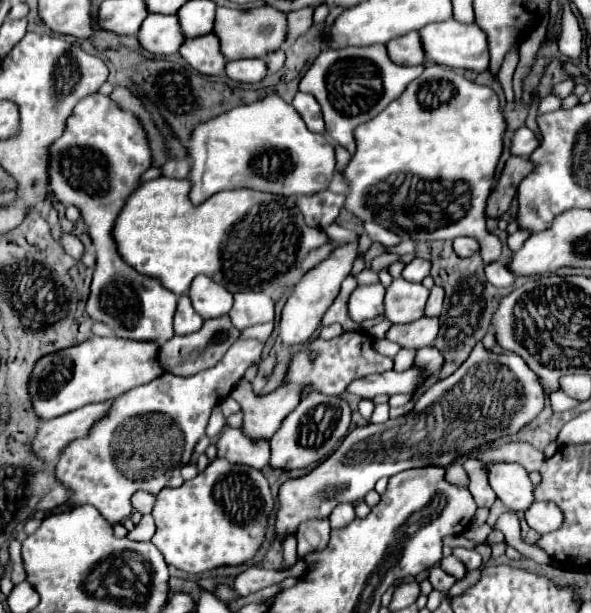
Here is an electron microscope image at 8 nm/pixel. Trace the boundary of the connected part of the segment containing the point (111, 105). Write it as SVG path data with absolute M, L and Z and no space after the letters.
M93 93L75 105L65 121L65 133L49 145L49 189L63 205L75 205L81 211L95 245L97 263L87 301L89 317L113 327L117 337L165 343L173 337L177 295L165 289L159 279L145 277L125 265L111 235L125 199L139 187L141 175L151 163L147 131L137 115L121 109L111 97Z

